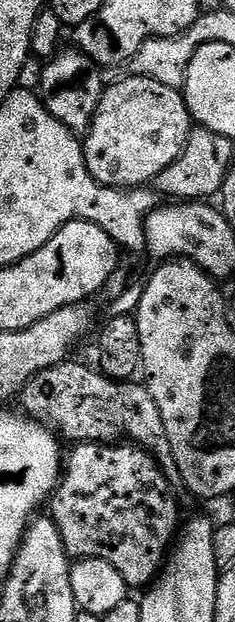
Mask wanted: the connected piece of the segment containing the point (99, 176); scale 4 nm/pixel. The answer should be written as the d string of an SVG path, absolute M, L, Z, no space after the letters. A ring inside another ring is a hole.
M125 76L125 80L105 87L82 143L86 166L98 183L131 190L151 185L166 166L180 157L194 121L181 89L162 86L154 78Z

